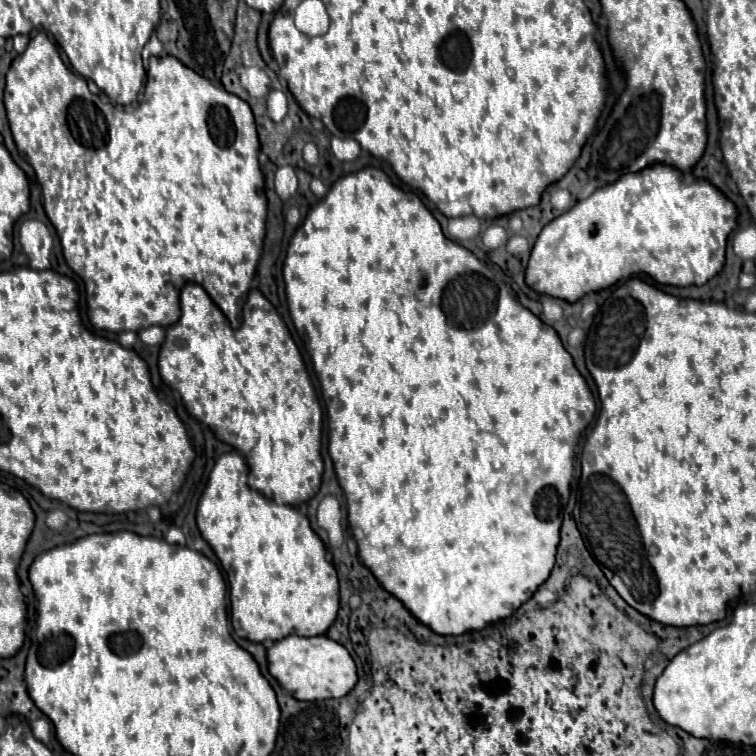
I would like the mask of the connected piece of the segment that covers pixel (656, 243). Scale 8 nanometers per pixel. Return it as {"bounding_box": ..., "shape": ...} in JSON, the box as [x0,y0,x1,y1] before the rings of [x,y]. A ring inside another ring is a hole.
{"bounding_box":[526,164,736,302],"shape":[[[656,164],[638,174],[624,174],[614,184],[598,188],[572,210],[554,218],[538,236],[528,266],[526,284],[538,292],[566,302],[576,302],[586,294],[600,292],[618,280],[648,276],[662,286],[702,286],[724,266],[726,238],[736,226],[736,208],[710,182],[682,182],[682,172]]]}

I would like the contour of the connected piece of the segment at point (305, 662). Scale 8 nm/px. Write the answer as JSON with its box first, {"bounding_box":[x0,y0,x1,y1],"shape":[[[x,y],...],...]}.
{"bounding_box":[268,636,358,700],"shape":[[[288,636],[284,640],[274,642],[268,648],[268,672],[278,680],[282,688],[286,688],[298,700],[328,700],[328,698],[342,698],[346,696],[358,676],[352,656],[344,646],[330,640],[328,636],[314,636],[314,638],[300,638]]]}

